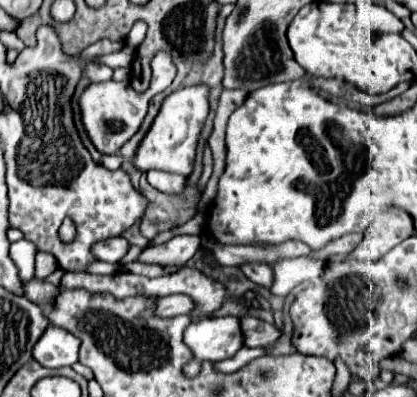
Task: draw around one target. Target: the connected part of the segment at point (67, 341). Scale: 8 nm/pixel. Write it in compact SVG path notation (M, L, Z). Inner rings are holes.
M48 326L38 344L34 346L32 358L44 368L62 368L78 362L80 340L64 328Z

